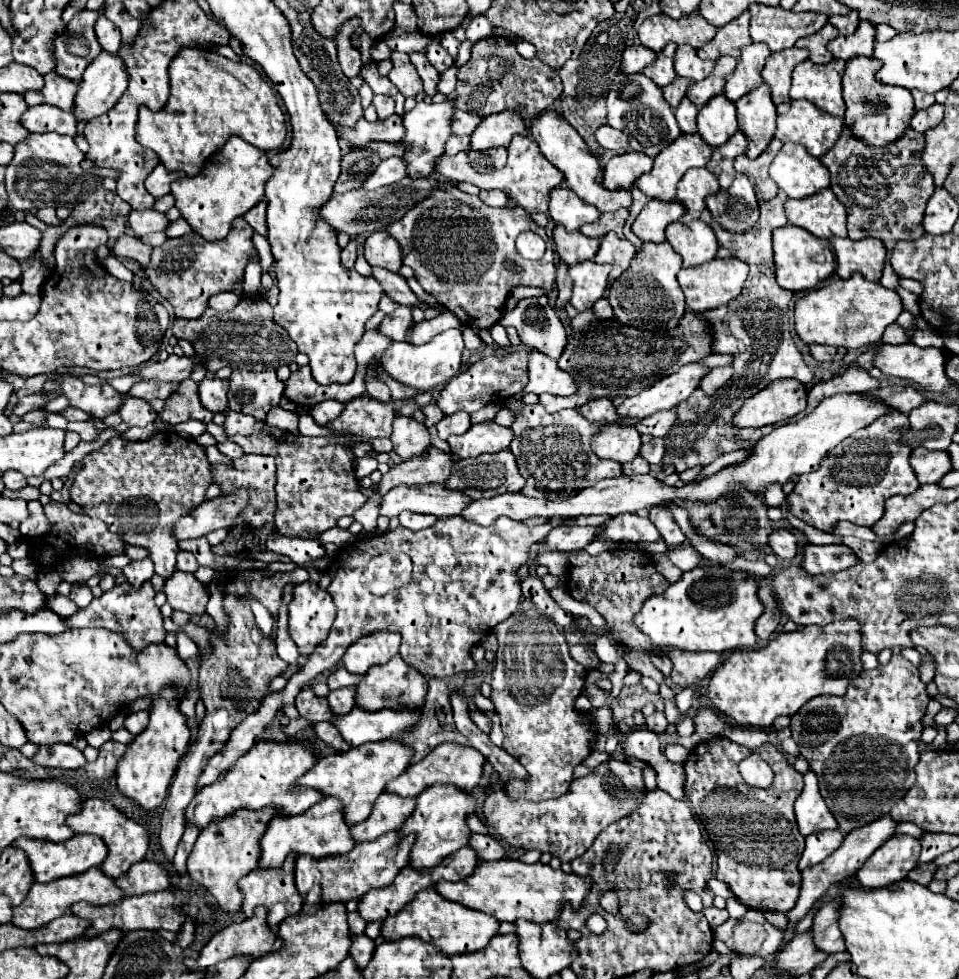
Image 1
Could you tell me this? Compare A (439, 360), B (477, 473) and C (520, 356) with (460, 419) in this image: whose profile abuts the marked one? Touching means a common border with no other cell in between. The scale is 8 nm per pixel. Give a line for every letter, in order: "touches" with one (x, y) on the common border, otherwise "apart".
A: apart
B: apart
C: touches (457, 411)

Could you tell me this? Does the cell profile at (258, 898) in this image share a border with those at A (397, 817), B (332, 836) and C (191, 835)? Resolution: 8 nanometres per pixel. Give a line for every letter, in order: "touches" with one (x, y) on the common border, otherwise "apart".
A: apart
B: touches (282, 862)
C: apart

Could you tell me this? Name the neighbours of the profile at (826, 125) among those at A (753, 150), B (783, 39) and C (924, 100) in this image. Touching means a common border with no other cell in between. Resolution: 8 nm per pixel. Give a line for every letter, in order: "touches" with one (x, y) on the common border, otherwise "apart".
A: touches (775, 125)
B: apart
C: apart

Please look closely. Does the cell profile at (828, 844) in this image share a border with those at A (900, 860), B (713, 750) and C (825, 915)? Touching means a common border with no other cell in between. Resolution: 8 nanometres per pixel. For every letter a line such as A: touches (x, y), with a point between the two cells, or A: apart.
A: apart
B: touches (801, 855)
C: apart

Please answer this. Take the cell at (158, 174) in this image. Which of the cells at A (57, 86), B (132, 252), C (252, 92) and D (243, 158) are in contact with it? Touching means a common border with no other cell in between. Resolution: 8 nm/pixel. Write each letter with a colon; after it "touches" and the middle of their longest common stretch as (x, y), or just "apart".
A: apart
B: apart
C: touches (172, 170)
D: touches (173, 181)

